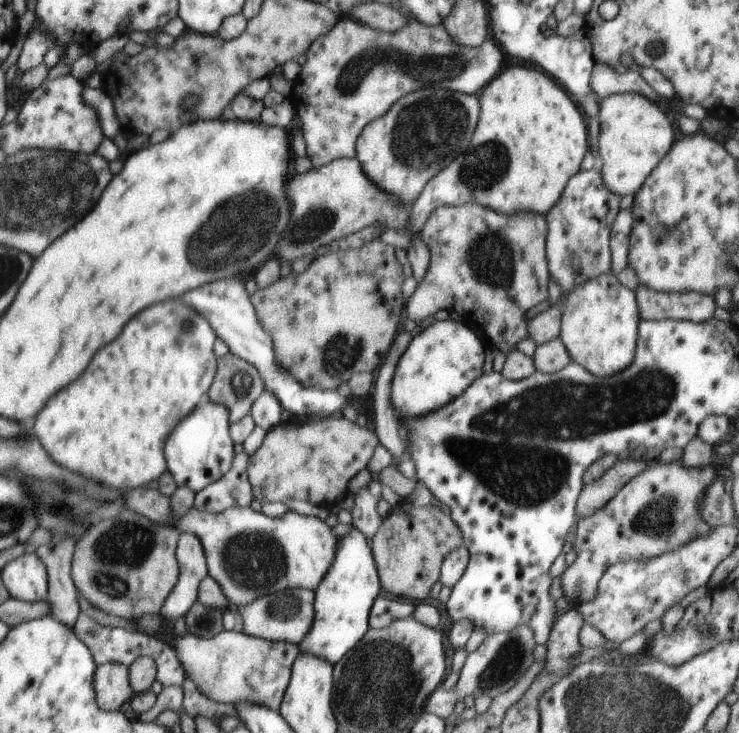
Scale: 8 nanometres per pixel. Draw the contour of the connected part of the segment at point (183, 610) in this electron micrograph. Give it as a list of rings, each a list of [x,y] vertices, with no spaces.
[[[181,534],[177,543],[176,560],[179,568],[178,582],[160,610],[166,626],[172,627],[180,617],[186,616],[192,604],[198,601],[198,590],[208,575],[201,541],[194,534]]]

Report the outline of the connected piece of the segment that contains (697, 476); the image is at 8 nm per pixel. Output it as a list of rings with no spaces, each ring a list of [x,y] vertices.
[[[681,461],[662,464],[658,462],[653,468],[646,468],[634,476],[626,485],[596,514],[588,516],[586,520],[578,522],[576,526],[576,538],[572,549],[576,550],[576,560],[566,568],[562,574],[562,590],[564,595],[570,598],[574,608],[582,602],[590,602],[596,596],[598,582],[604,576],[604,572],[616,562],[630,562],[630,560],[650,560],[660,554],[666,554],[670,550],[676,550],[684,546],[686,542],[706,536],[712,527],[708,526],[700,516],[700,504],[704,498],[704,492],[714,482],[716,472],[712,466],[706,468],[694,468],[688,470],[682,466]]]

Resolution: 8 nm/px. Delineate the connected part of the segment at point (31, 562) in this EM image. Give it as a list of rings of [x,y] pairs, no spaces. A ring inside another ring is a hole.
[[[28,553],[10,564],[2,571],[4,586],[12,599],[22,602],[46,600],[49,579],[44,562],[35,553]]]

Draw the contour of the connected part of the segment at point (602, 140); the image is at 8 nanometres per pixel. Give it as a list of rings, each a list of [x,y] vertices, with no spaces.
[[[636,92],[620,93],[598,98],[599,138],[598,154],[601,158],[601,174],[604,186],[625,197],[640,190],[648,174],[658,166],[675,142],[671,115]]]

